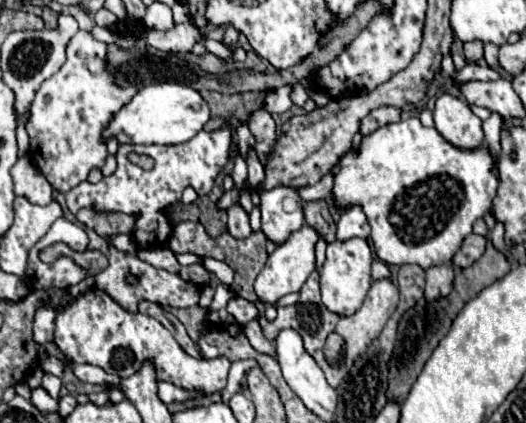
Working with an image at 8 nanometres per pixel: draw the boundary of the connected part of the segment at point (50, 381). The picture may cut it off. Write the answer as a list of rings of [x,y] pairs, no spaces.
[[[46,373],[46,375],[44,375],[42,389],[46,389],[50,397],[54,397],[54,399],[56,399],[56,397],[60,395],[60,387],[62,387],[62,381],[60,381],[60,377],[56,377],[56,375],[50,375],[50,373]]]

